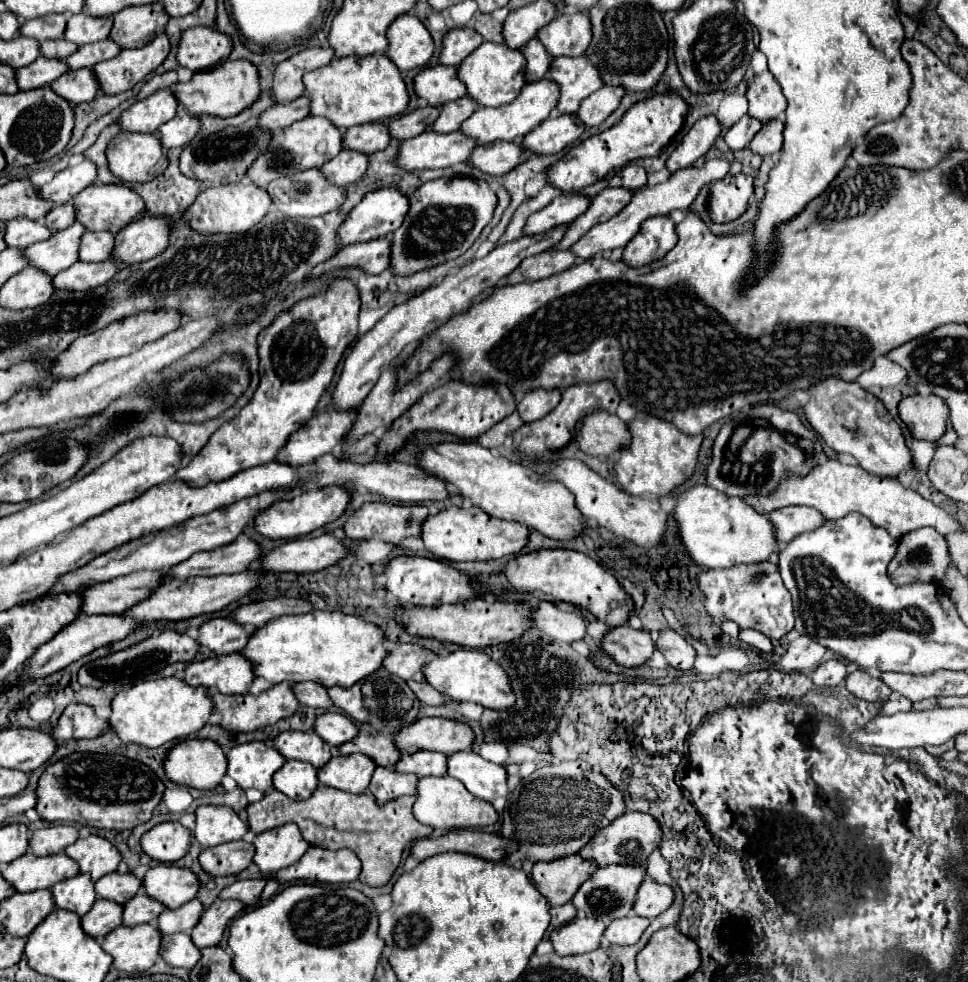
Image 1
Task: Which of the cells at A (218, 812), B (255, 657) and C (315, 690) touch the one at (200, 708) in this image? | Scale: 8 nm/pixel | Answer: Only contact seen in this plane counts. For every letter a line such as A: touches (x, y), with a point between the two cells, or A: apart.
A: apart
B: apart
C: apart

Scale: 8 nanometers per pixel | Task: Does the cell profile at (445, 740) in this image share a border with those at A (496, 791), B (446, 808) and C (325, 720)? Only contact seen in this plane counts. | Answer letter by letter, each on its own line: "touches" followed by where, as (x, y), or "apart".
A: touches (458, 751)
B: apart
C: apart

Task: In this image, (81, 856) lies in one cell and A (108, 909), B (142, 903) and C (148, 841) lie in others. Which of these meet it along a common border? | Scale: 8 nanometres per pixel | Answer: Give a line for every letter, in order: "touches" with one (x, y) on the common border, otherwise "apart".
A: apart
B: apart
C: apart

